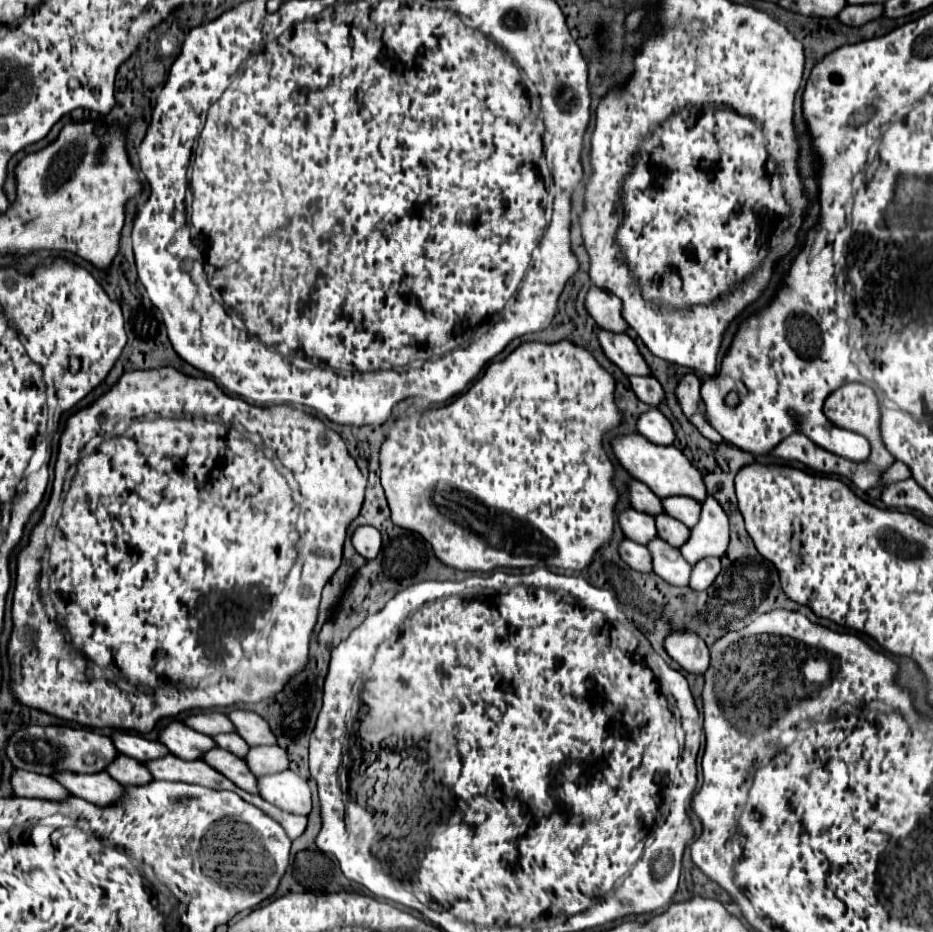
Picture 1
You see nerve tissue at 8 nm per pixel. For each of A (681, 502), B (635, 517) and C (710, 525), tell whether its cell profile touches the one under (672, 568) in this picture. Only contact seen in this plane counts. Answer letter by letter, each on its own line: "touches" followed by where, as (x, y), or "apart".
A: apart
B: touches (651, 541)
C: touches (684, 558)

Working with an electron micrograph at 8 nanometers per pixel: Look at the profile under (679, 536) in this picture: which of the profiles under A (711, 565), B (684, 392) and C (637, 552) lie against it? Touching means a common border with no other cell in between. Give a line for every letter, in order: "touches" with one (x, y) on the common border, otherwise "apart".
A: apart
B: apart
C: apart

